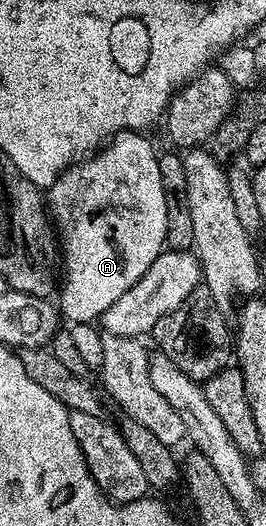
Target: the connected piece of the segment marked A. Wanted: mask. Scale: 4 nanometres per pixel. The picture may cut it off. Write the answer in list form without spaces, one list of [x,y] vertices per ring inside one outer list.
[[[122,130],[120,134],[113,135],[108,142],[104,143],[96,152],[90,153],[88,156],[82,157],[80,160],[74,161],[72,166],[68,166],[61,175],[55,179],[52,186],[47,190],[47,210],[51,215],[52,221],[55,223],[56,233],[59,235],[59,250],[63,255],[63,281],[59,286],[59,295],[61,294],[61,302],[59,301],[59,310],[62,315],[65,314],[70,319],[70,323],[78,322],[96,323],[103,312],[107,312],[107,308],[111,308],[111,304],[115,304],[115,300],[119,300],[119,296],[123,296],[123,292],[127,292],[127,288],[131,288],[131,284],[135,284],[147,272],[147,268],[151,268],[151,264],[155,264],[155,260],[166,249],[167,243],[167,196],[163,188],[163,176],[159,176],[159,154],[153,151],[151,143],[145,139],[144,133],[136,130]]]

